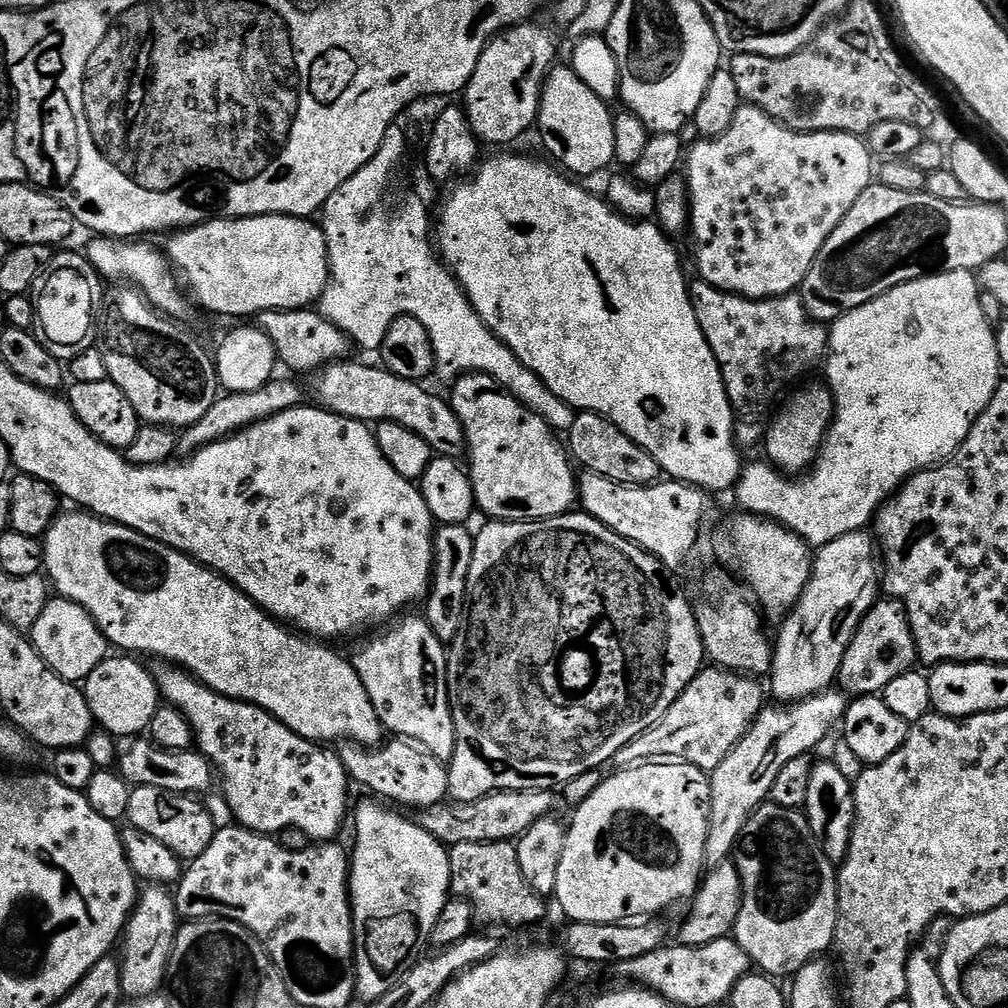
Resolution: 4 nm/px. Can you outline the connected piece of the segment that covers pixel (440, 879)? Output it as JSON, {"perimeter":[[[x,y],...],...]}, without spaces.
{"perimeter":[[[372,800],[362,801],[357,808],[355,805],[356,845],[351,845],[348,869],[348,896],[352,899],[352,925],[356,943],[356,995],[361,1001],[364,999],[368,1006],[386,995],[408,973],[408,969],[421,959],[423,952],[420,951],[424,944],[426,948],[431,941],[438,914],[442,914],[444,905],[448,903],[452,887],[448,848],[435,840],[415,819],[407,820],[391,812],[396,811],[391,807]]]}

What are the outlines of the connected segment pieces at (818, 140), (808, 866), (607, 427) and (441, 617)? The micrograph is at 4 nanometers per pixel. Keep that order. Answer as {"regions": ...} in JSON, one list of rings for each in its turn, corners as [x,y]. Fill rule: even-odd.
{"regions":[[[[744,104],[734,114],[734,122],[715,138],[701,138],[686,152],[682,164],[682,177],[688,188],[688,223],[692,232],[692,248],[696,251],[696,268],[699,279],[710,286],[720,288],[723,292],[733,292],[735,296],[745,296],[751,300],[769,300],[775,296],[793,295],[803,284],[806,274],[810,274],[810,266],[814,266],[814,258],[818,258],[818,250],[834,234],[838,222],[846,218],[850,206],[858,202],[858,198],[868,189],[874,180],[874,157],[868,145],[861,137],[849,132],[795,132],[770,118],[760,108],[752,104]]],[[[765,802],[757,808],[746,822],[746,826],[740,835],[740,842],[736,846],[734,853],[734,863],[740,881],[742,882],[742,906],[738,910],[738,918],[734,929],[734,939],[738,942],[738,946],[742,946],[742,950],[746,950],[749,961],[761,973],[767,974],[773,978],[781,978],[787,976],[792,978],[796,972],[802,970],[808,963],[815,961],[817,958],[823,957],[823,952],[830,948],[830,934],[836,931],[836,911],[838,910],[838,894],[836,893],[837,869],[826,858],[826,854],[822,854],[822,850],[818,846],[818,842],[814,838],[814,834],[808,825],[808,818],[803,811],[793,810],[791,808],[783,808],[771,802]]],[[[580,412],[574,418],[574,426],[566,434],[566,444],[581,469],[602,474],[619,484],[643,486],[654,484],[661,479],[662,473],[658,462],[638,442],[634,442],[618,426],[614,426],[597,412]]],[[[442,524],[432,534],[432,582],[422,615],[428,621],[430,630],[434,630],[436,637],[446,646],[451,645],[453,638],[460,633],[468,607],[470,562],[476,545],[473,533],[468,533],[468,530],[463,524]]]]}

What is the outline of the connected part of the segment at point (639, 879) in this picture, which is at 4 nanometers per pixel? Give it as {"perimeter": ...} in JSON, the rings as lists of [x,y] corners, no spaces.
{"perimeter":[[[645,762],[635,768],[622,768],[605,775],[604,781],[582,803],[575,805],[572,824],[567,825],[568,837],[566,850],[562,850],[562,863],[558,865],[558,886],[556,887],[555,903],[560,903],[560,908],[572,922],[602,922],[603,924],[623,924],[636,922],[641,918],[656,918],[667,910],[671,904],[679,900],[691,901],[695,897],[696,889],[702,883],[706,872],[704,859],[706,858],[706,836],[710,826],[710,779],[709,773],[703,768],[695,768],[693,764],[683,762]]]}

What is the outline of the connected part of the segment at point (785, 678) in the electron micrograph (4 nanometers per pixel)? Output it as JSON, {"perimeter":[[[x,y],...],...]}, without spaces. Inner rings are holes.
{"perimeter":[[[867,531],[842,534],[834,542],[819,545],[812,562],[812,577],[806,590],[802,590],[800,601],[783,617],[784,625],[774,636],[772,655],[772,692],[780,702],[795,702],[827,692],[837,683],[842,658],[862,622],[862,618],[876,604],[882,592],[882,564],[878,559],[878,544]]]}

